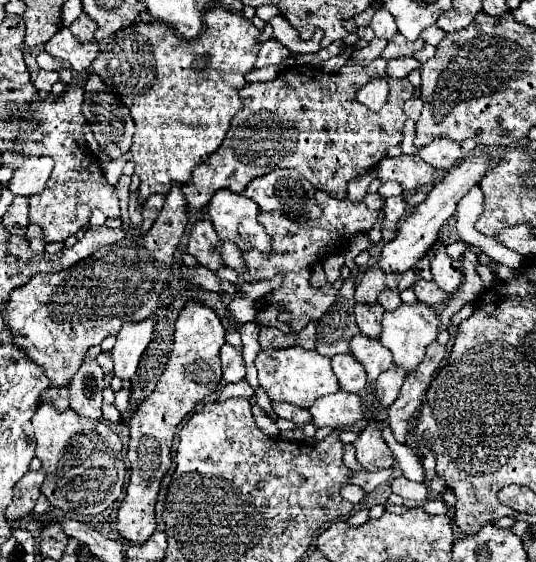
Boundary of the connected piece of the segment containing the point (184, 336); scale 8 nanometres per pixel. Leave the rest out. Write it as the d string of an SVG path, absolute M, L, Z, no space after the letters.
M188 302L180 310L170 336L166 336L166 324L156 322L152 342L142 354L138 372L132 378L134 382L130 382L130 389L124 386L116 392L114 406L118 412L124 416L132 414L128 418L130 482L116 514L116 526L120 536L132 544L144 544L156 530L154 506L158 498L158 484L170 468L170 448L176 426L198 402L216 392L222 380L218 352L226 342L224 334L220 318L212 308L200 302Z

